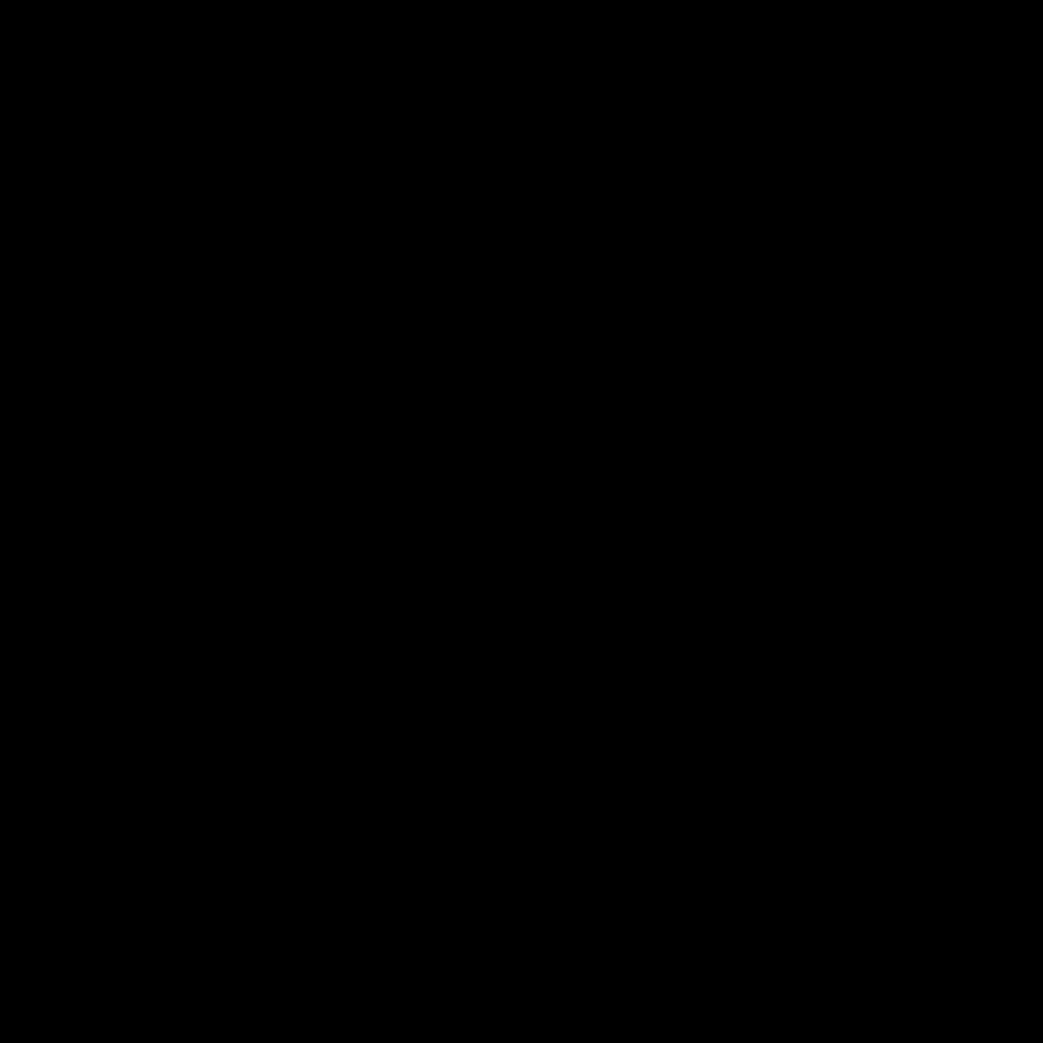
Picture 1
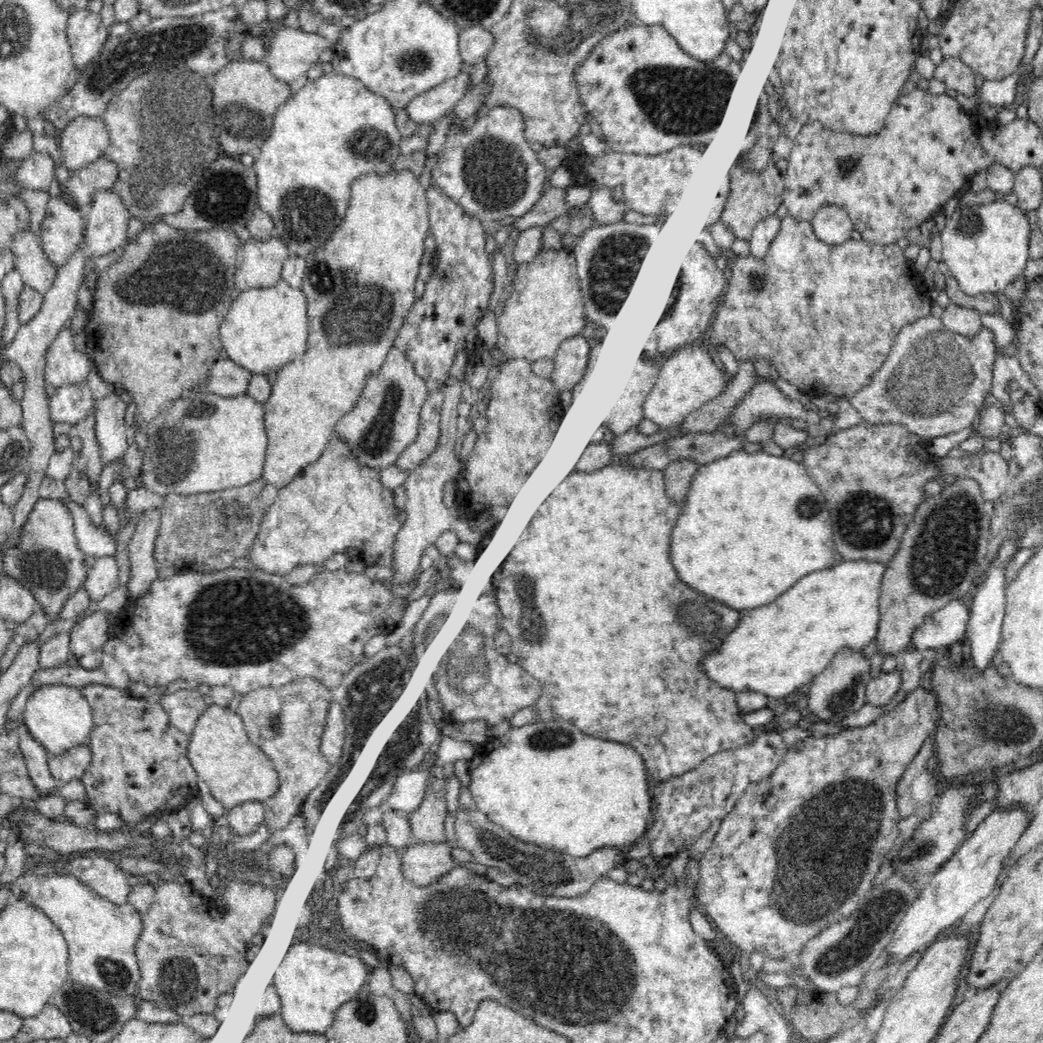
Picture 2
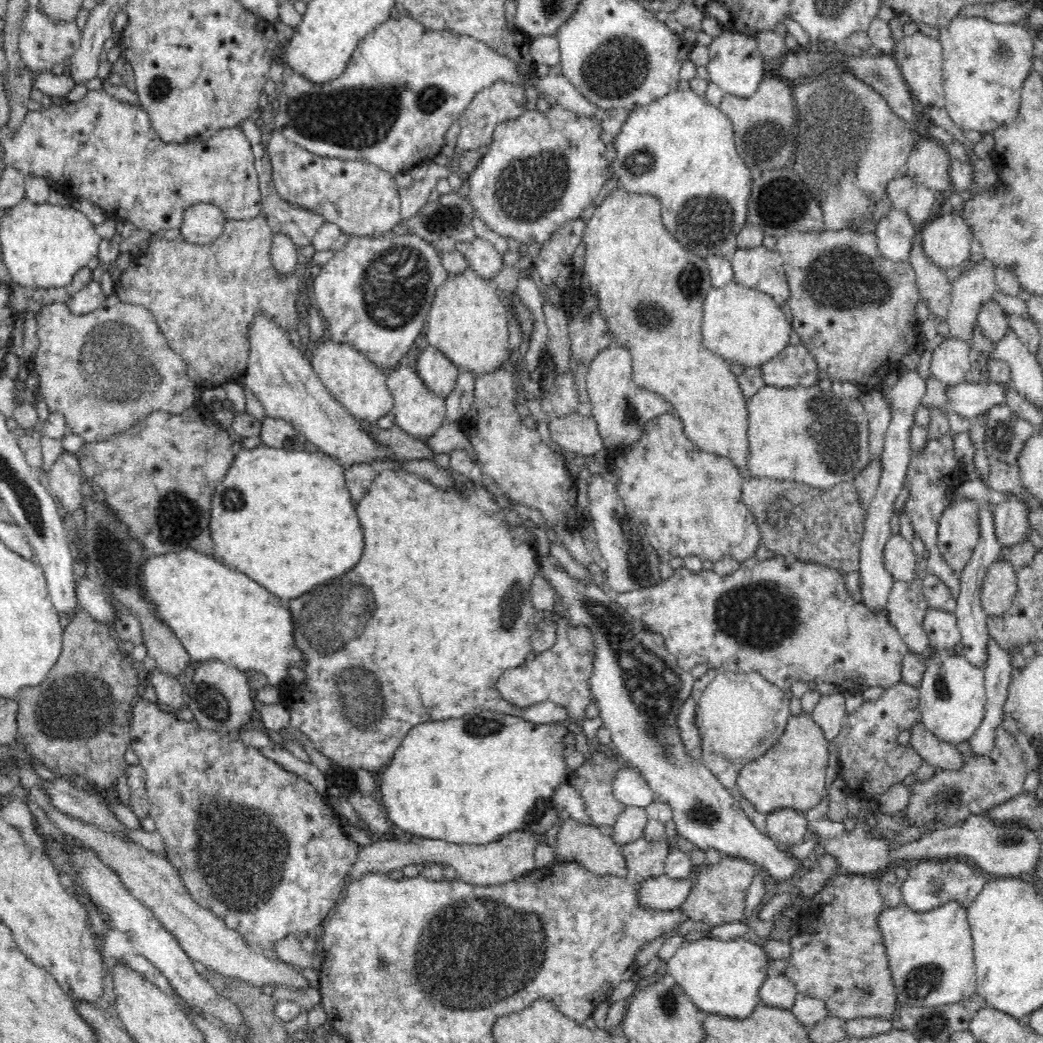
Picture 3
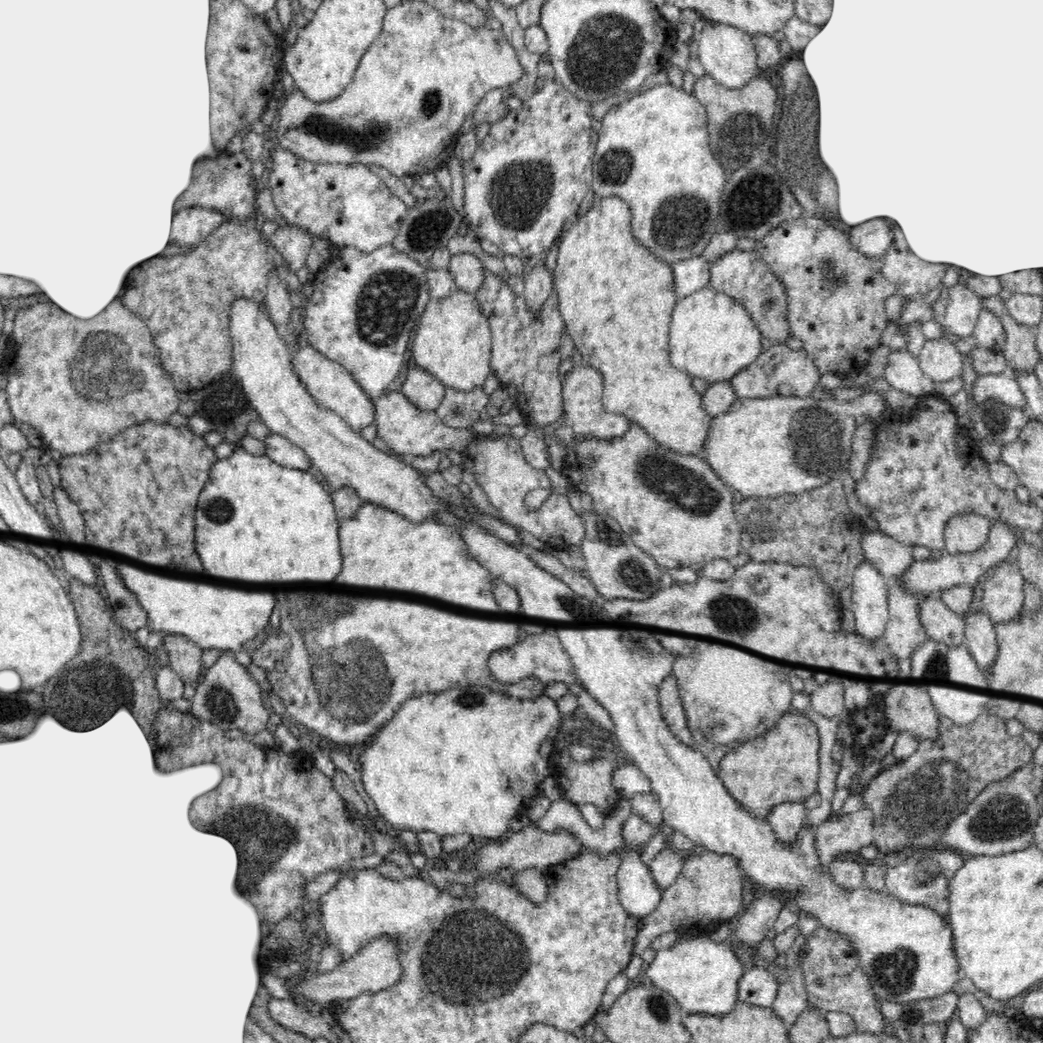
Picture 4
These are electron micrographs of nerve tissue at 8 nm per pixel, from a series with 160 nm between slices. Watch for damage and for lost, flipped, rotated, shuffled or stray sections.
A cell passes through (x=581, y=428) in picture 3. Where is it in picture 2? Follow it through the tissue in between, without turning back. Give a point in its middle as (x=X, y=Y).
(x=428, y=423)

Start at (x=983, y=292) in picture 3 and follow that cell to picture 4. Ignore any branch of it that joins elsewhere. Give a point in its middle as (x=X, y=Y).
(x=963, y=307)

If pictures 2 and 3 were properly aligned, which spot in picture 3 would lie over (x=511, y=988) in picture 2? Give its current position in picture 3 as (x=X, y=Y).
(x=534, y=974)

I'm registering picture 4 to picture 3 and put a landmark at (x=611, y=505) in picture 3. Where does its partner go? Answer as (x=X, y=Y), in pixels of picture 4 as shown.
(x=597, y=517)

